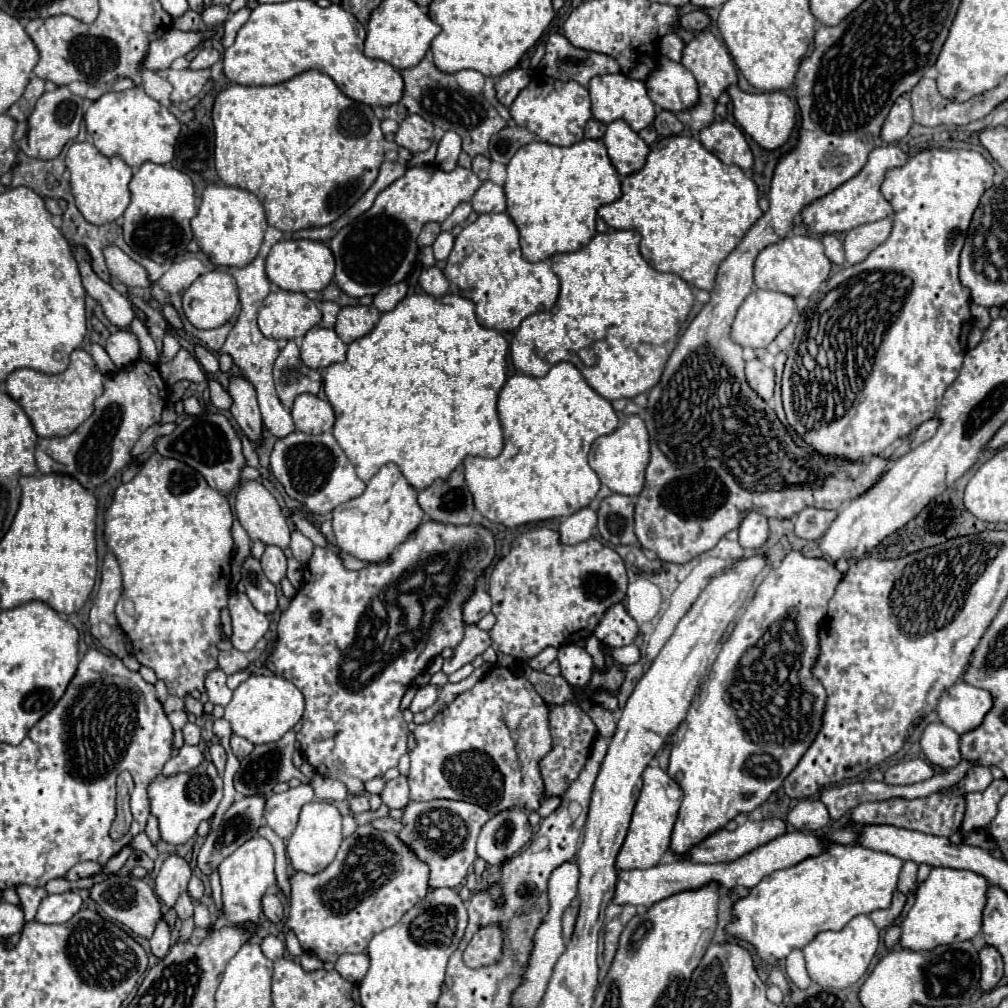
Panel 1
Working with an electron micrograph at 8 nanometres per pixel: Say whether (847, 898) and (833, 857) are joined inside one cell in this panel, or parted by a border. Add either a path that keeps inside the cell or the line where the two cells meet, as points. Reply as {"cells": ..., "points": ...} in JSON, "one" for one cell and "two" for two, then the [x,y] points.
{"cells":"one","points":[[833,871]]}

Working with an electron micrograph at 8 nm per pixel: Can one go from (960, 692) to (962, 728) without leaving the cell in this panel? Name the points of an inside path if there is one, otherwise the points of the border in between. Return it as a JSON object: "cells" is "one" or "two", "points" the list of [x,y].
{"cells":"one","points":[[964,726]]}

